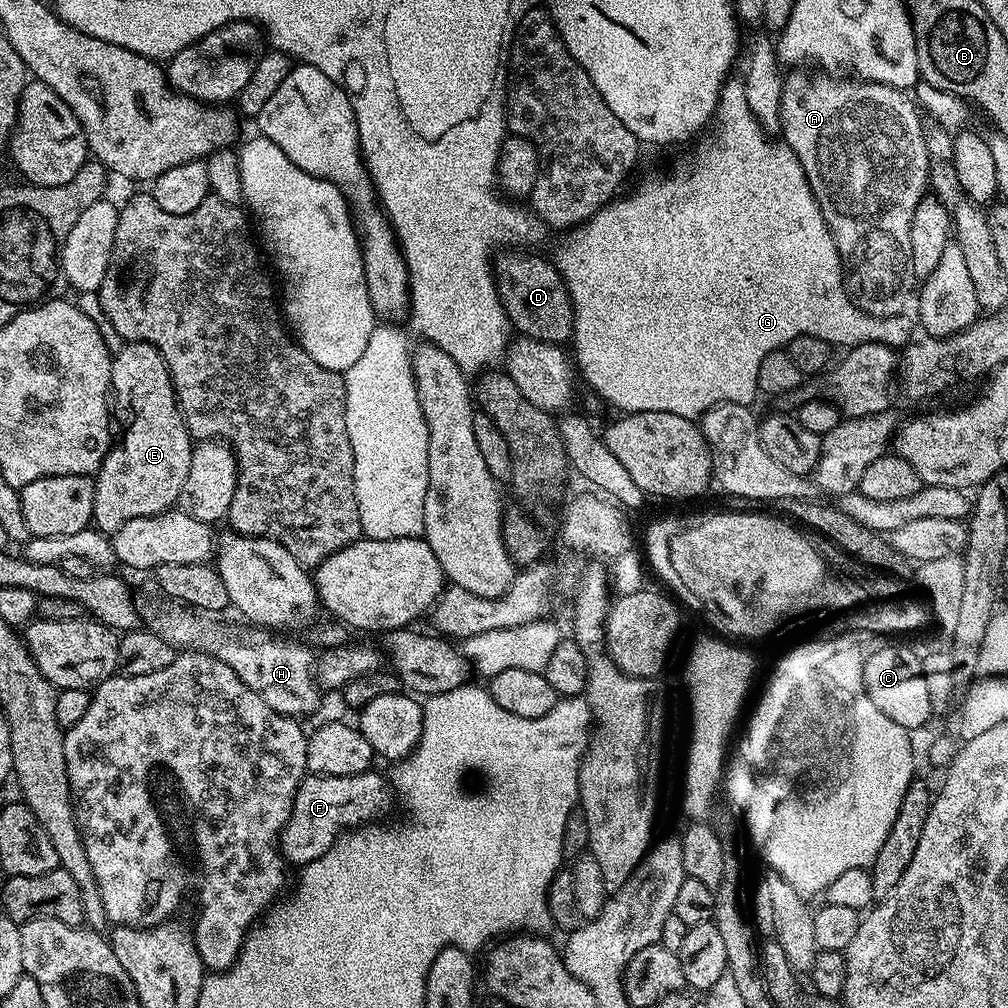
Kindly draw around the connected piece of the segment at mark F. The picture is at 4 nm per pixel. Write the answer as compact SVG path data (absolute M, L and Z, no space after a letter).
M376 770L359 772L357 776L318 776L308 774L296 785L296 792L292 796L291 815L284 823L278 837L278 851L289 865L303 866L309 864L314 858L318 858L324 851L332 845L341 830L355 825L357 822L364 822L368 816L380 804L380 799L386 792L386 784L380 781L380 776Z

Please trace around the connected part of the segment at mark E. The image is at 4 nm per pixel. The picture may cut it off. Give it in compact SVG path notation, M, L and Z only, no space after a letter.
M133 340L123 347L112 358L110 389L110 412L118 425L118 439L108 449L106 458L100 463L99 472L94 476L92 518L95 527L105 534L117 532L134 518L158 516L171 509L182 490L182 482L186 482L186 474L190 474L190 458L194 447L162 354L147 340Z

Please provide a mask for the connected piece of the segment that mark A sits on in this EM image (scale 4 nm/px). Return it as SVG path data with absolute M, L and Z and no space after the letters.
M822 74L813 80L807 80L804 76L792 76L783 81L780 89L780 123L779 135L783 143L802 162L806 178L810 182L810 190L814 190L814 198L822 210L822 218L826 218L826 226L834 238L836 254L840 258L840 267L844 278L844 287L848 289L848 295L856 301L857 306L863 312L869 312L872 316L892 316L901 311L899 292L904 288L904 279L910 276L911 260L911 219L914 218L916 204L926 195L928 182L928 155L926 154L926 140L922 127L922 116L914 103L913 97L907 91L891 88L886 84L876 84L873 80L848 78L852 80L839 80L839 75Z

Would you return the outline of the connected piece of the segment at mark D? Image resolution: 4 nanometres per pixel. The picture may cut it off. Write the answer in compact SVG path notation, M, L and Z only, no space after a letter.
M505 251L494 262L497 292L508 315L508 323L521 336L557 346L567 345L572 338L572 304L560 272L549 259L546 261L522 252L525 251Z

